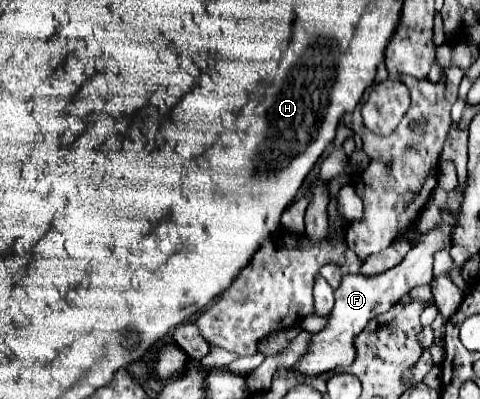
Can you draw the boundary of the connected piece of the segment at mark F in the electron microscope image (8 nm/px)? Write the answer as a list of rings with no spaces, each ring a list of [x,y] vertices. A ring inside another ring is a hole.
[[[446,204],[440,210],[440,224],[434,226],[432,230],[428,230],[428,232],[420,232],[418,230],[418,236],[412,242],[408,254],[404,256],[404,260],[396,268],[390,268],[388,272],[384,272],[380,276],[370,276],[370,278],[366,278],[362,274],[342,276],[340,286],[334,290],[336,304],[334,304],[330,322],[326,324],[324,330],[320,330],[312,338],[312,344],[310,344],[306,356],[300,358],[292,366],[292,370],[300,372],[304,376],[316,376],[316,374],[340,368],[340,366],[348,366],[354,360],[354,354],[356,354],[354,352],[354,338],[364,330],[368,320],[372,320],[372,318],[380,316],[382,312],[386,312],[392,304],[396,304],[400,300],[402,294],[410,292],[414,286],[430,284],[432,282],[432,278],[434,278],[434,274],[432,274],[434,254],[438,250],[450,248],[456,220],[458,220],[458,214],[452,214],[448,204]]]

